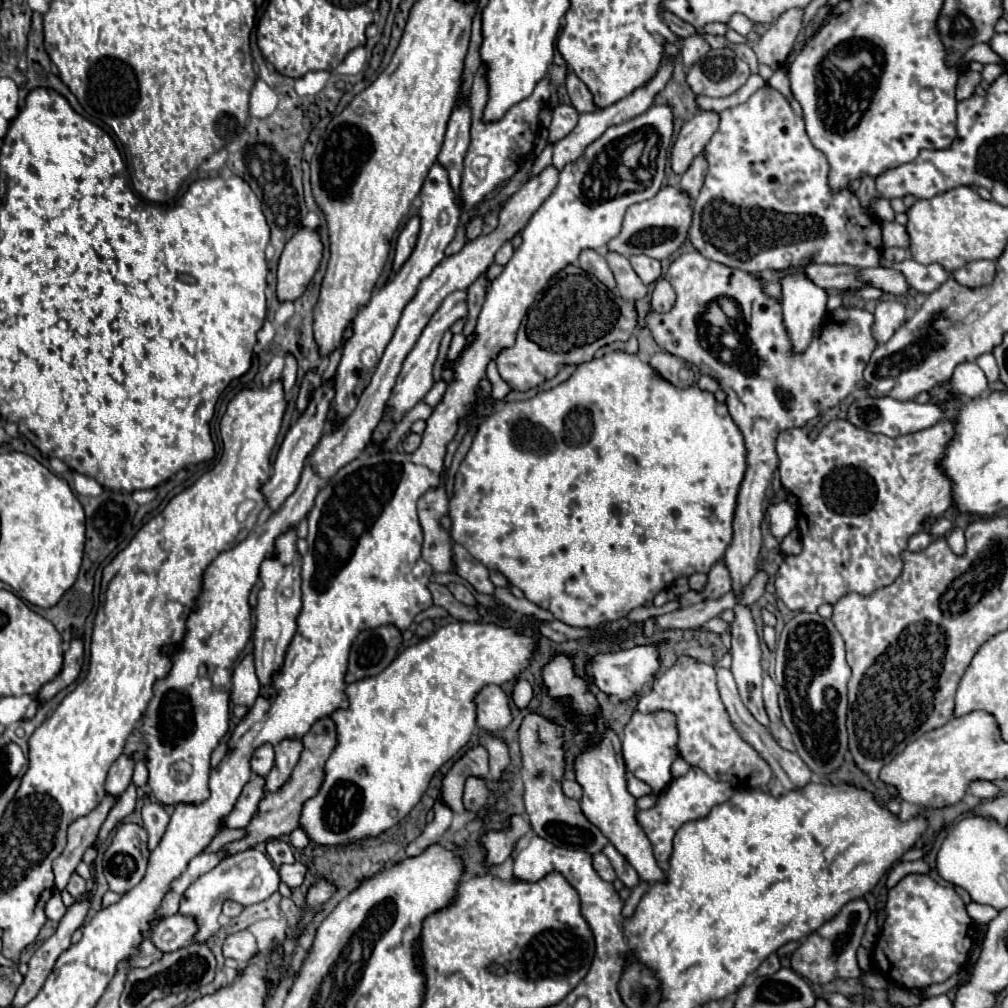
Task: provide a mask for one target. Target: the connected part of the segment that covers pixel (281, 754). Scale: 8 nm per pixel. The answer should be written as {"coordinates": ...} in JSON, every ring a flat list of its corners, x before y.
{"coordinates":[[283,740,275,746,275,766,265,776,267,778,267,790,275,792,279,790,289,778,291,772,301,756,301,742,299,740]]}

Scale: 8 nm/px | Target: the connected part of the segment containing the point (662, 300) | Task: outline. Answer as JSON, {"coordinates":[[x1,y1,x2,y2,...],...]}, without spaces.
{"coordinates":[[663,278,663,280,659,280,657,284,655,284,655,290,653,290,653,296,651,296,651,306,653,306,653,310,655,312,669,312,671,308,673,308,673,304,675,304,675,292,673,292,673,288,671,288,671,284]]}

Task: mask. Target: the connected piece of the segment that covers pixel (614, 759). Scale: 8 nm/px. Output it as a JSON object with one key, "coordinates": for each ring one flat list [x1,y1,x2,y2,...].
{"coordinates":[[605,730,603,742,599,746,589,746,575,760,575,776,577,782,583,786,581,808,585,816,603,832,603,836,607,836,607,840,619,850,619,854,625,856,625,860,637,870,643,882,665,882,667,878,655,862,653,846,637,822,637,800,627,790,627,768,621,754,621,742,613,730]]}

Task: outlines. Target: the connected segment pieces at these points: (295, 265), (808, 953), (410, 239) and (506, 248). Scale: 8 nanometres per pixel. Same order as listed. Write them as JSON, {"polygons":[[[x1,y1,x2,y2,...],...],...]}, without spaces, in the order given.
{"polygons":[[[299,230,283,248,277,268,277,298,279,302,297,300,313,274,319,268,323,244,315,230]],[[863,898,845,904,839,914,833,916,833,920,825,922,819,930,815,930,811,936,807,936,807,940,801,942,801,946,791,956,791,968,815,984,827,984,835,978,859,978,861,970,857,966,855,952,859,948,869,916,869,904]],[[413,216,405,228,401,230,399,238,397,238,397,246,395,246,395,264,393,264,393,272,397,272,405,260,411,256,415,244,417,244,417,236,419,236,419,216]],[[507,240,507,242,497,250,497,254,495,254,495,262,501,264,501,266,505,266,505,264,509,262,511,256,513,256,513,246,511,246,511,240]]]}

